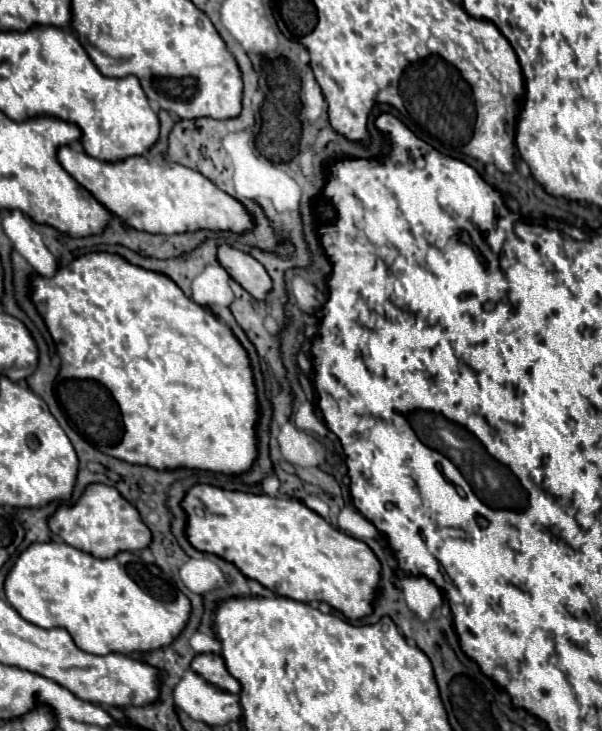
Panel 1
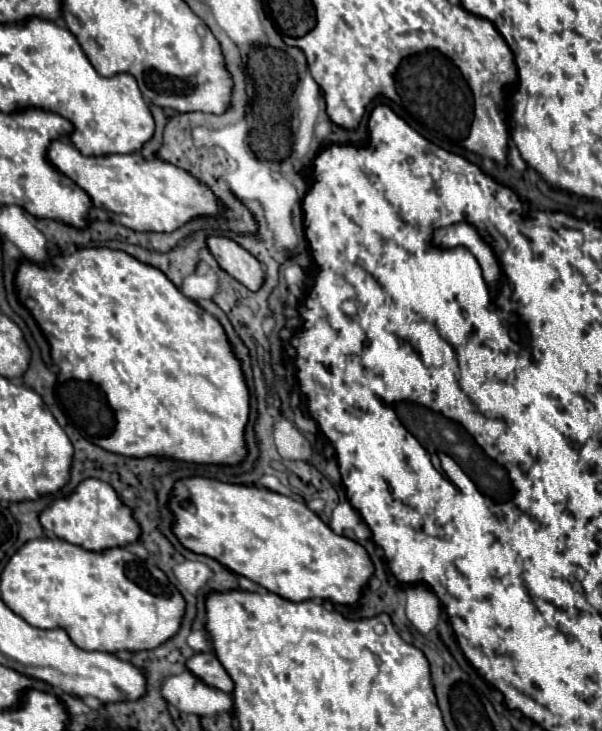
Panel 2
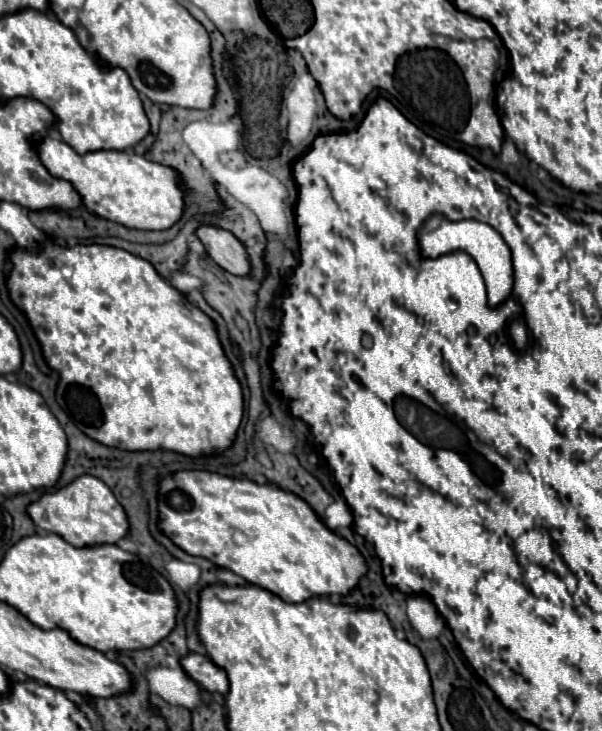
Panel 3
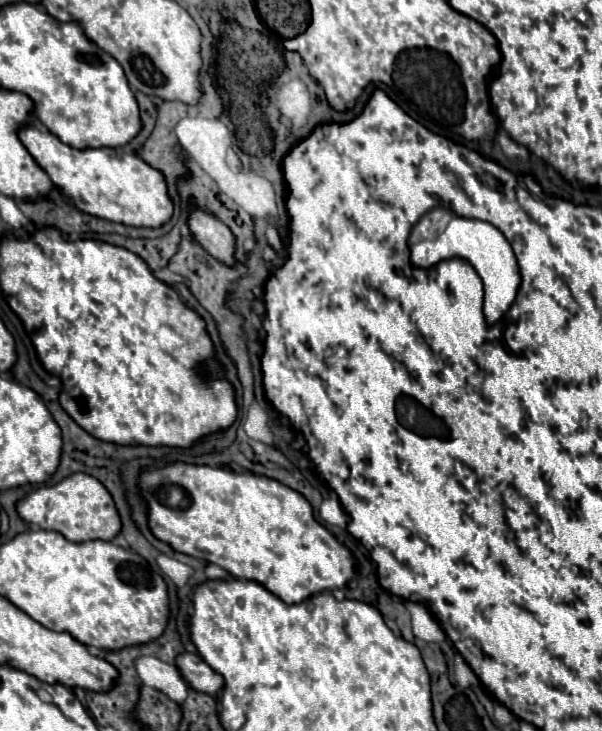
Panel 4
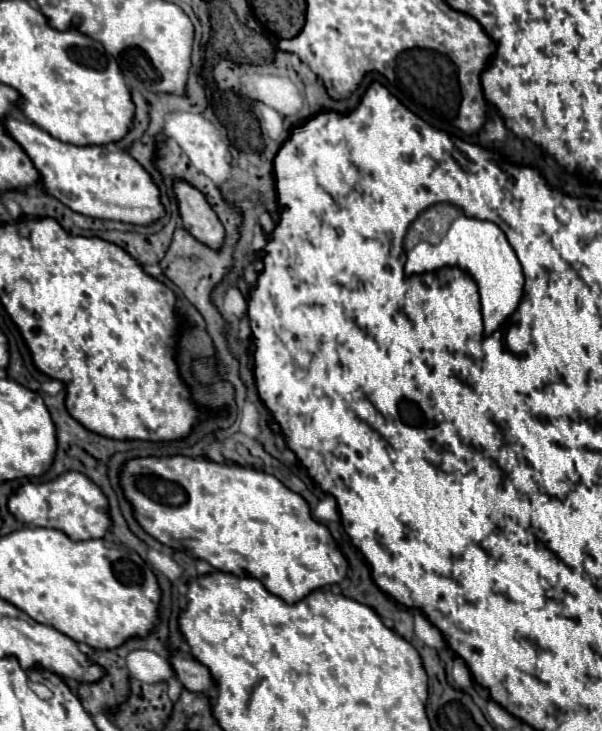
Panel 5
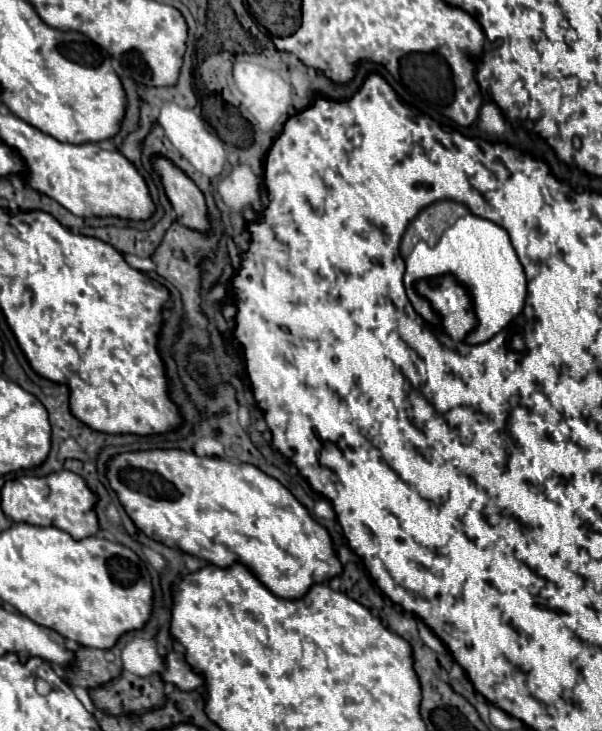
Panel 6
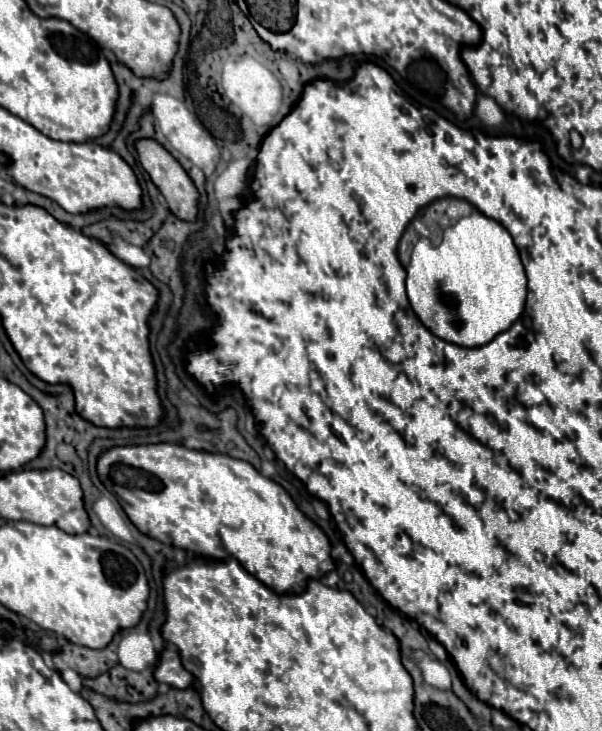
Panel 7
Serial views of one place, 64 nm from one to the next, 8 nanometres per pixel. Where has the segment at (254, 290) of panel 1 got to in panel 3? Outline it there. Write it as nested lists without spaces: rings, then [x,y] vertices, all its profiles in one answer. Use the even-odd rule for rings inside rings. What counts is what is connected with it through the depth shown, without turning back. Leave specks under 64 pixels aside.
[[[200,224],[196,228],[196,236],[204,244],[208,256],[218,266],[228,270],[230,274],[238,274],[238,276],[246,276],[248,274],[248,270],[250,270],[248,256],[244,252],[242,242],[232,232],[222,230],[218,226]]]

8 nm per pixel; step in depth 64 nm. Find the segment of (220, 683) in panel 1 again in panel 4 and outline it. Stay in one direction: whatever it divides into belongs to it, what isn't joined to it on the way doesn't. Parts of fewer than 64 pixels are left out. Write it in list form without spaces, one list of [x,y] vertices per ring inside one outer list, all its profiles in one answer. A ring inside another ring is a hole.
[[[182,652],[176,658],[176,668],[180,670],[182,678],[188,682],[192,690],[206,692],[206,694],[216,694],[222,688],[222,676],[216,674],[198,654]]]

